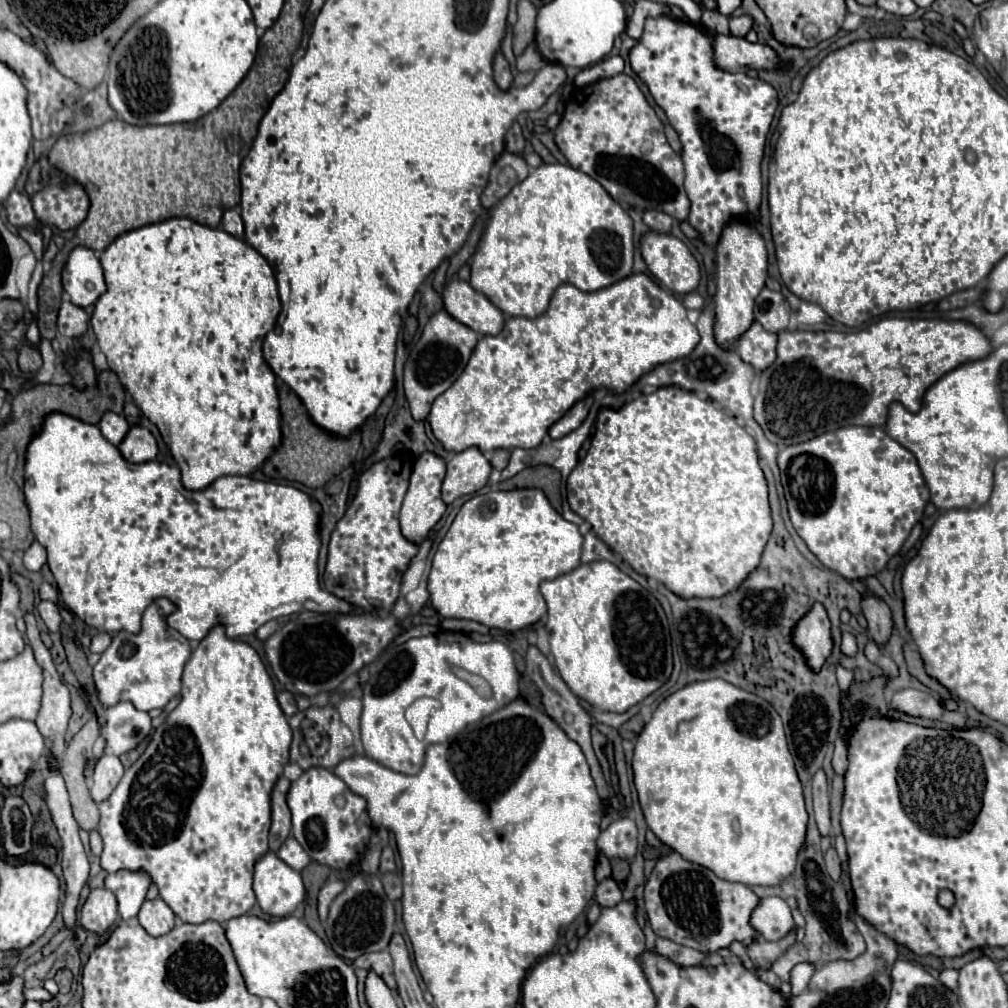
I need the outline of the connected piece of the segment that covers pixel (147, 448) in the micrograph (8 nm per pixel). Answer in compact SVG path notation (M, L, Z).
M135 425L121 441L119 451L129 463L145 463L157 457L157 441L149 429Z

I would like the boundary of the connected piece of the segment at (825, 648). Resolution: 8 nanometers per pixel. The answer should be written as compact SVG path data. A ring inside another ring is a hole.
M815 603L809 615L805 615L805 619L801 619L801 623L797 623L793 631L793 643L795 647L801 647L813 671L819 671L831 653L833 643L829 629L831 627L825 609L819 603Z

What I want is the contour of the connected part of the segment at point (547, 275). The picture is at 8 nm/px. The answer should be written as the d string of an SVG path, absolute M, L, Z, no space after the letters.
M545 163L545 165L537 167L537 169L533 169L533 173L531 173L525 181L517 183L517 185L511 189L511 193L509 193L507 197L503 197L503 199L495 205L495 209L493 209L493 213L491 213L491 217L489 217L487 231L485 231L485 235L483 235L479 247L477 247L477 253L475 253L475 257L473 257L473 263L471 263L471 287L473 287L475 291L483 293L483 295L485 295L497 309L501 309L505 315L509 315L509 317L519 317L519 315L521 315L521 317L535 319L535 317L539 317L539 315L547 309L553 291L555 291L561 283L571 283L571 285L575 285L575 287L581 289L581 291L597 291L597 289L609 287L609 285L617 283L619 279L627 277L627 275L631 273L631 269L633 269L633 251L635 251L635 247L633 247L633 219L627 215L627 211L625 211L617 201L611 199L611 195L609 195L601 185L599 185L595 179L591 179L587 173L583 173L583 171L579 171L579 169L573 169L571 165Z

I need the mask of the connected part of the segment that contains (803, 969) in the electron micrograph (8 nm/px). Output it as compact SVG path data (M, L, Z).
M797 963L791 969L791 981L789 981L791 983L791 997L797 997L807 987L815 969L817 969L815 963Z

